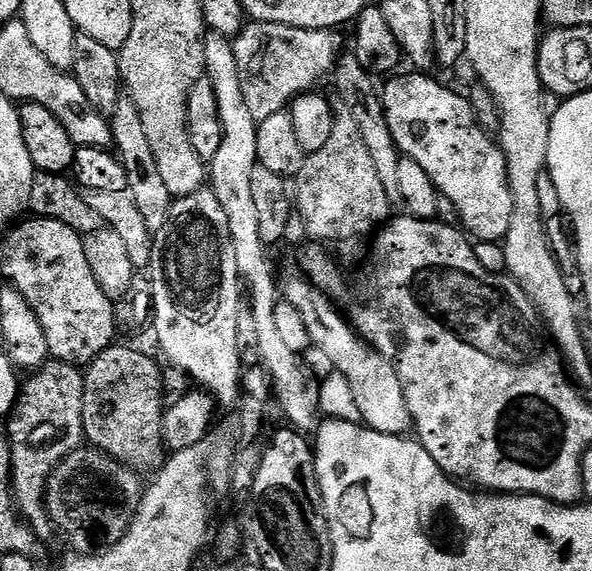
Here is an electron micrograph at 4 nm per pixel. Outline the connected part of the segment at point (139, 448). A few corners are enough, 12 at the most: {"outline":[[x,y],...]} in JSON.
{"outline":[[115,344],[85,367],[82,433],[164,461],[162,370]]}

